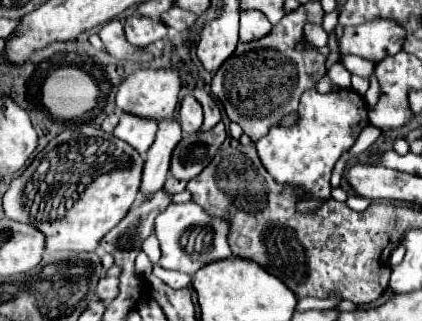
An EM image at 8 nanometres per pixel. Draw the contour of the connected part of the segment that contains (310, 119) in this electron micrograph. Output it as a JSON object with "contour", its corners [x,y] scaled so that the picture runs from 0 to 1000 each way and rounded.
{"contour":[[[727,280],[713,299],[713,324],[709,324],[709,380],[694,399],[642,399],[633,424],[623,424],[604,455],[614,474],[614,492],[628,517],[628,530],[647,548],[652,567],[661,573],[685,573],[694,586],[704,586],[709,604],[704,611],[704,660],[713,667],[742,667],[751,660],[751,648],[761,648],[761,636],[770,636],[784,617],[784,536],[789,517],[799,511],[799,498],[808,492],[813,474],[832,467],[855,399],[870,386],[870,324],[860,312],[860,299],[851,299],[841,280],[803,280],[803,287],[784,287],[784,293],[756,293],[742,280]]]}

